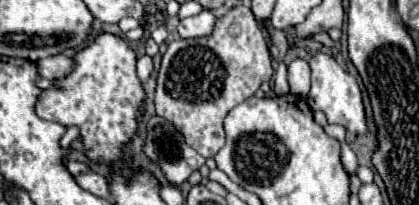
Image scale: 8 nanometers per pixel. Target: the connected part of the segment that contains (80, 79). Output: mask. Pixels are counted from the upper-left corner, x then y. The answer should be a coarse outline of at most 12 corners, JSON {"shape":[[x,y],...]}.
{"shape":[[105,33],[37,115],[81,127],[91,161],[115,161],[145,91],[131,45]]}

